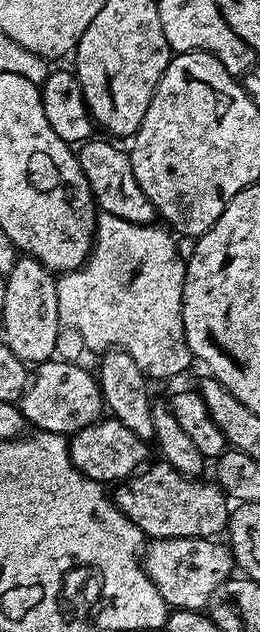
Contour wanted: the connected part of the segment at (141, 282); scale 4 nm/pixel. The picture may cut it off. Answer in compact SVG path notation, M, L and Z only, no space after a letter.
M101 212L88 260L79 269L56 277L61 326L73 329L96 355L110 349L126 351L148 379L176 377L194 365L182 323L186 261L180 258L177 238L158 226L130 223Z

